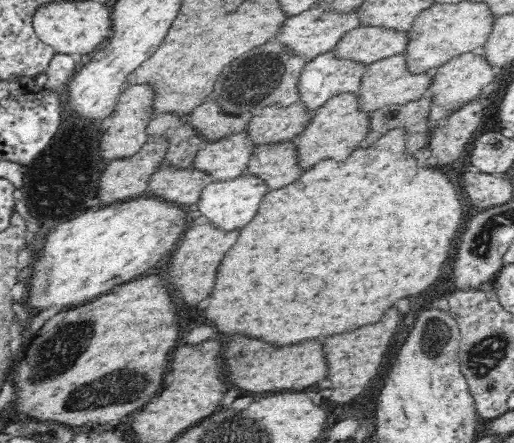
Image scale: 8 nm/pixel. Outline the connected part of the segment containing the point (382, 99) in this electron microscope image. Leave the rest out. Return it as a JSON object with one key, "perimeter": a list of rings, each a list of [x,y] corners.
{"perimeter":[[[407,49],[369,63],[368,72],[365,73],[365,79],[357,91],[359,92],[359,99],[363,101],[363,109],[374,112],[384,105],[403,105],[408,101],[418,100],[424,95],[428,95],[429,89],[435,85],[435,77],[437,77],[435,70],[413,72],[411,66],[409,66],[409,52],[407,52]]]}

